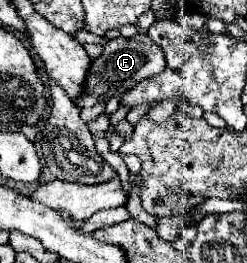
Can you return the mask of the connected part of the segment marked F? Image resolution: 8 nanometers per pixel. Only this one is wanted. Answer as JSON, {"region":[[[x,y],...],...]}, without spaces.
{"region":[[[136,34],[134,38],[118,36],[114,40],[108,40],[108,44],[104,46],[104,52],[92,60],[86,82],[82,86],[82,94],[74,100],[74,104],[78,108],[92,108],[98,102],[106,104],[112,96],[128,92],[130,88],[134,88],[134,84],[138,84],[144,78],[156,76],[164,68],[166,68],[166,60],[162,50],[154,46],[146,34]]]}

